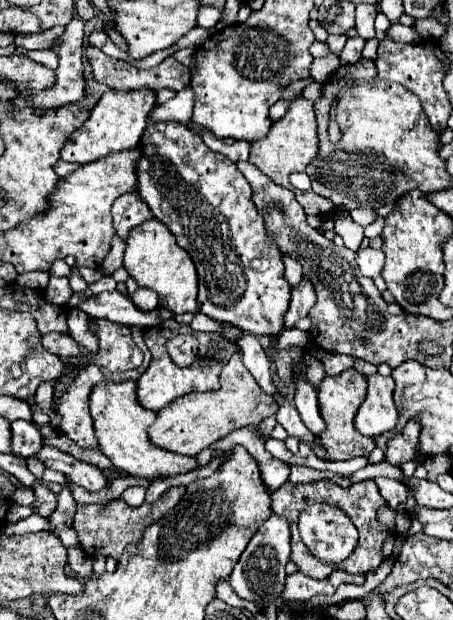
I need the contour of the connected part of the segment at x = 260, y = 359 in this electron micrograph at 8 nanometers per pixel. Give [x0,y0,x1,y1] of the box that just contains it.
[238,334,276,394]

